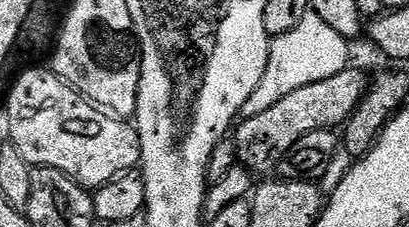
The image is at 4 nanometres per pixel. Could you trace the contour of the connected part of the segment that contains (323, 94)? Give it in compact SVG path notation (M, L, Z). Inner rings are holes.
M349 68L338 72L338 76L318 80L318 84L306 84L306 88L297 88L295 92L290 92L290 96L282 96L278 104L266 108L266 112L258 112L258 116L243 119L234 130L239 165L257 175L264 174L267 170L275 171L282 156L286 156L286 152L290 152L290 148L294 148L294 144L298 144L298 140L306 136L306 132L343 127L368 93L369 85L369 75Z

